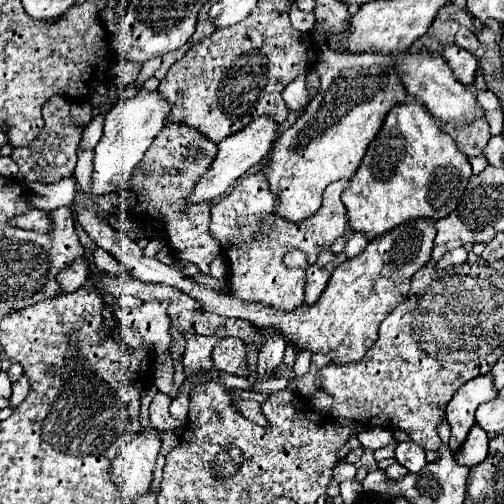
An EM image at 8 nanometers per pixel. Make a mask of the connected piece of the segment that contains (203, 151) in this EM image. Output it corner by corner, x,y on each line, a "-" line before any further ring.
168,122
162,132
158,134
158,140
152,142
152,146
146,150
146,156
142,158
142,164
138,164
138,168
134,170
134,176
130,178
130,182
126,182
118,191
122,202
119,207
122,210
122,204
128,204
128,212
135,216
142,216
149,220
157,220
160,216
160,222
166,230
166,238
170,242
170,248
174,250
178,260
190,262
194,266
198,266
198,270
202,274
210,274
210,262
218,256
218,242
210,236
208,224
210,224
210,206
212,202
202,202
202,204
188,204
188,196
194,190
194,184
198,184
198,180
202,178
202,172
206,172
206,168
210,168
210,164
214,162
214,156
218,154
218,146
212,140
206,140
206,136
202,136
198,130
194,128
186,128
186,124
178,124
178,122

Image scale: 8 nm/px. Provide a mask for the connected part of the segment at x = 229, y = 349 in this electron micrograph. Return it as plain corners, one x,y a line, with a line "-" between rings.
222,338
214,346
212,362
216,370
236,374
236,376
250,376
250,368
246,362
246,344
240,338

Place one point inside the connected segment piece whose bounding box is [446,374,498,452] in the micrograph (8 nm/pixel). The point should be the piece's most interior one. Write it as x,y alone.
460,411

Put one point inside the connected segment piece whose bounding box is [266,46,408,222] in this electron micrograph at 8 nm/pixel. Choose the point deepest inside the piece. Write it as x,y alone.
357,91

